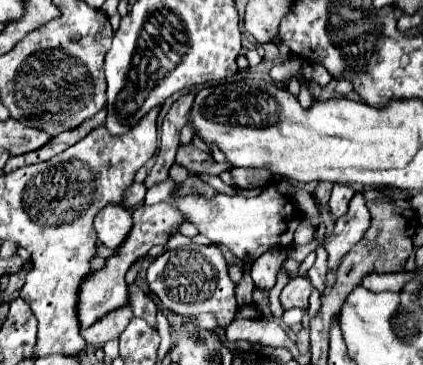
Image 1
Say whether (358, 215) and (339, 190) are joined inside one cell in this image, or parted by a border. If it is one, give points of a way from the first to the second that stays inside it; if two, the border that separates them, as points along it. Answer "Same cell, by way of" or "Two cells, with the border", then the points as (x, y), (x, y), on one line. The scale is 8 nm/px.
Two cells, with the border (336, 222), (348, 214), (350, 201), (357, 190)

